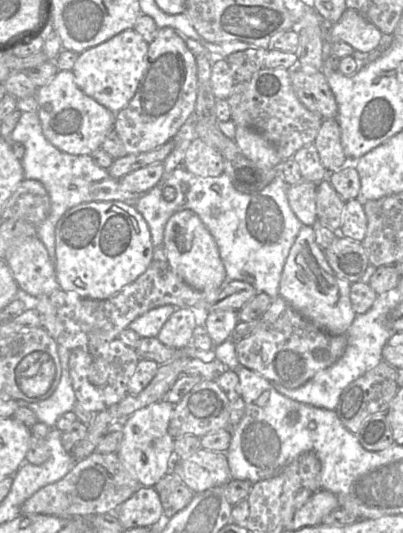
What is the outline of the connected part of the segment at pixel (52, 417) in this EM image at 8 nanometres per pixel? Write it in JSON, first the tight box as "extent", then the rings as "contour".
{"extent":[16,346,77,428],"contour":[[[58,346],[62,375],[57,388],[49,398],[31,403],[16,400],[20,407],[32,410],[37,416],[38,422],[44,423],[51,428],[55,428],[56,422],[62,414],[71,412],[77,404],[68,367],[70,354],[70,349]]]}

